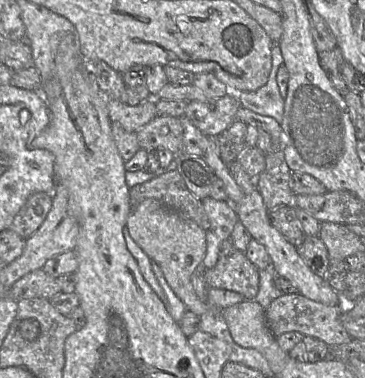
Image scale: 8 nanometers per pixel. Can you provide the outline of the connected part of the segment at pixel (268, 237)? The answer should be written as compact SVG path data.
M258 189L245 194L243 199L235 204L235 211L239 221L249 231L251 237L262 244L271 258L276 275L290 281L298 290L298 293L328 306L338 306L340 294L338 294L328 282L314 273L301 257L299 250L291 244L275 227L269 218L269 210L266 208Z

